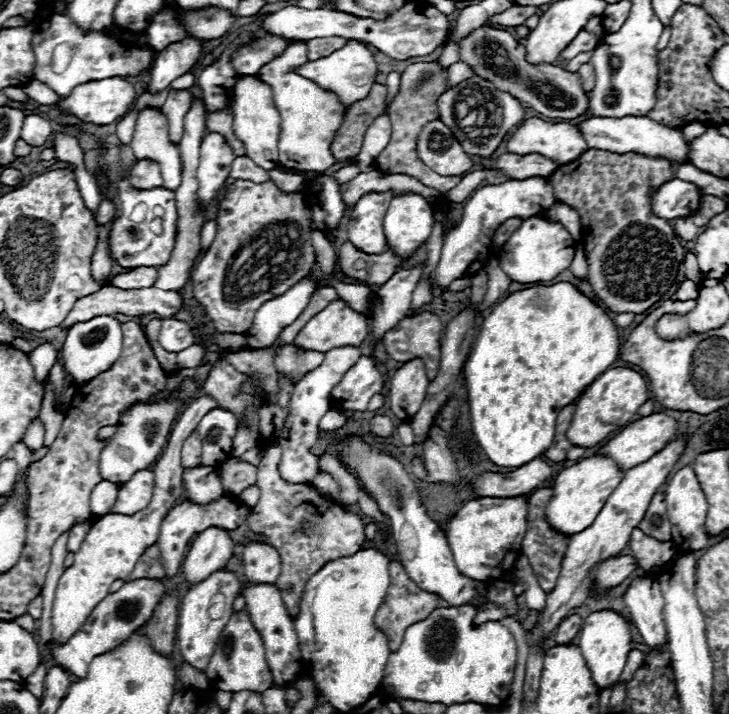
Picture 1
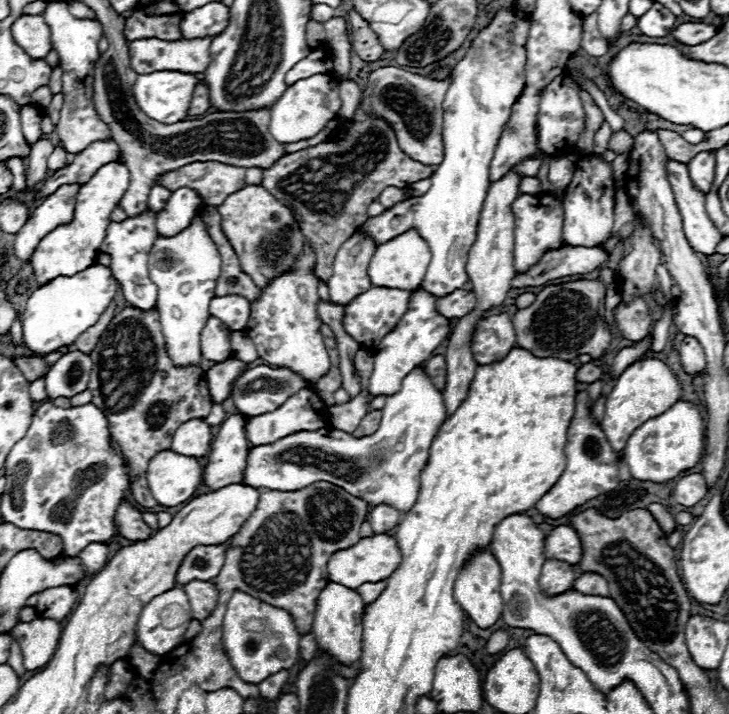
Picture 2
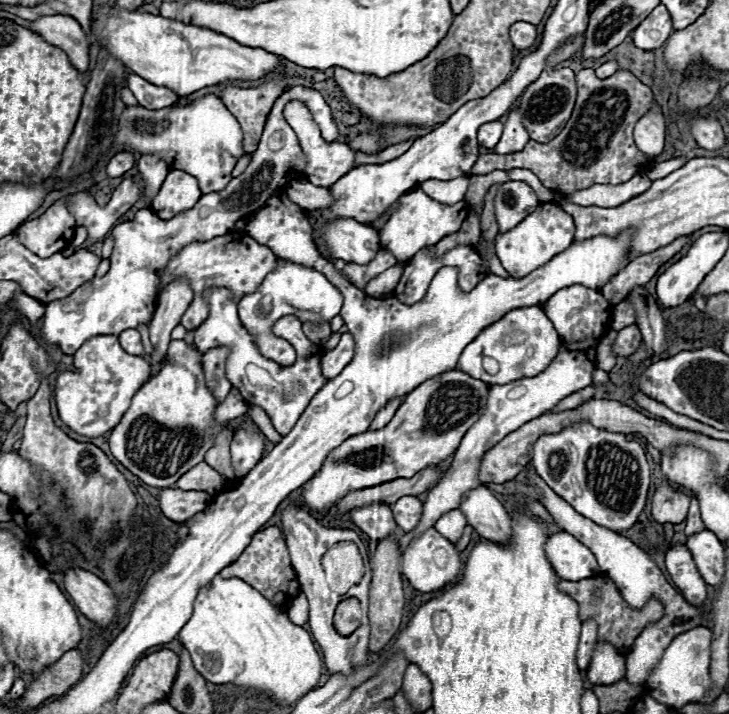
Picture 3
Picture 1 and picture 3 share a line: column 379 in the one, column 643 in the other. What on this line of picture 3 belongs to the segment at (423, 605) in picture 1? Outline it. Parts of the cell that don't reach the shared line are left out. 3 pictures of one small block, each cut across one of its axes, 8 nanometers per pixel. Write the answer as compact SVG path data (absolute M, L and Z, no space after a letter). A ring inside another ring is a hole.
M598 574L594 578L586 578L586 580L578 580L578 582L560 580L558 582L558 590L566 592L568 596L572 596L578 602L578 616L580 616L580 620L594 618L598 622L598 638L606 640L606 642L612 642L622 654L626 654L630 650L632 642L638 638L638 634L644 630L646 624L660 620L662 614L664 614L664 606L656 598L650 598L648 604L642 610L628 608L628 604L622 600L618 588L616 588L616 584L608 576L604 576L604 574ZM596 592L600 594L598 598L596 598Z

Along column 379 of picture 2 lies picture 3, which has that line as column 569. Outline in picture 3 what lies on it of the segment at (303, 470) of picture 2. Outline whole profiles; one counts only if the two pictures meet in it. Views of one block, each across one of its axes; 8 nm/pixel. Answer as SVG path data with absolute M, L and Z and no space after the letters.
M578 424L572 428L566 428L558 434L544 434L534 444L534 456L532 464L538 472L538 476L560 496L564 498L578 514L584 518L606 526L614 532L622 532L632 528L632 524L638 520L640 512L646 504L646 492L650 484L650 466L646 462L644 448L630 440L626 434L614 434L600 428L594 428L592 424Z

